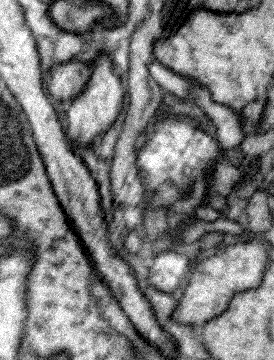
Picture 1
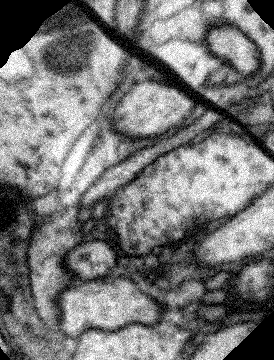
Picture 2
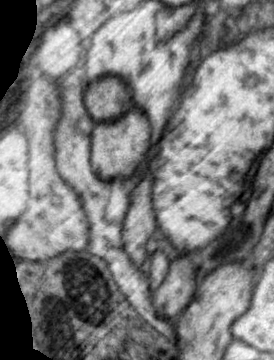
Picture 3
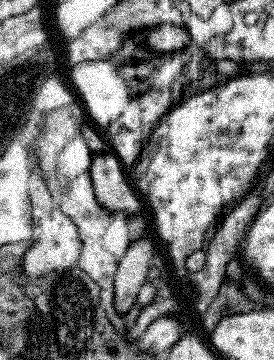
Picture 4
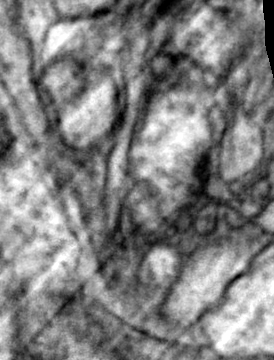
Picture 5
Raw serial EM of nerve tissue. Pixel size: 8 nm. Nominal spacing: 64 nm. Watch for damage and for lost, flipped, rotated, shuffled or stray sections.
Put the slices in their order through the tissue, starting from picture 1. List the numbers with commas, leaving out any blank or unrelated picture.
1, 5, 2, 3, 4

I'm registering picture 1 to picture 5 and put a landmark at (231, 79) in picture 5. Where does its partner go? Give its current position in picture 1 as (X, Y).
(239, 95)

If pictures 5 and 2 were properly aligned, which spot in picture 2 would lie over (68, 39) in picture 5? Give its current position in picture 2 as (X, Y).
(177, 61)

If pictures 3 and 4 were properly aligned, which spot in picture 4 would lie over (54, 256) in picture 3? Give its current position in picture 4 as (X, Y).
(50, 280)

